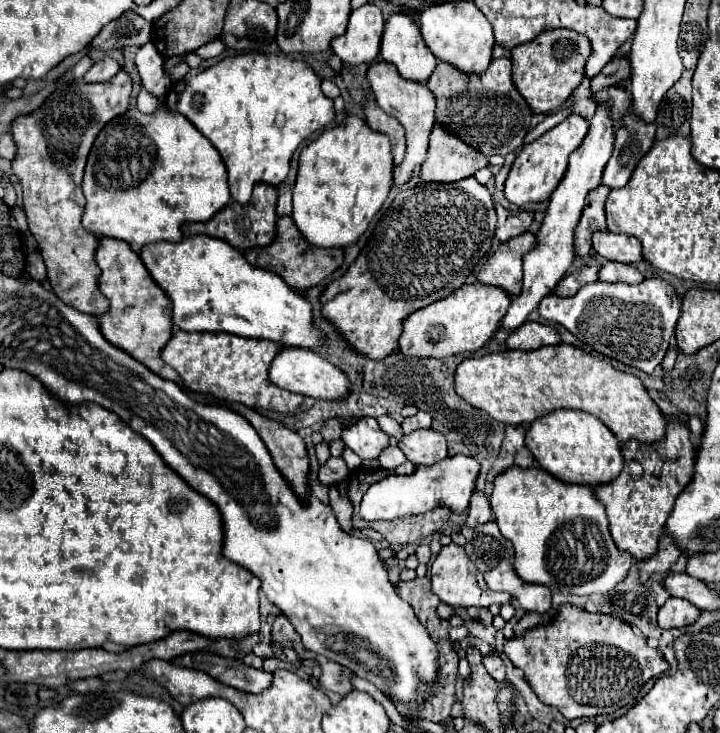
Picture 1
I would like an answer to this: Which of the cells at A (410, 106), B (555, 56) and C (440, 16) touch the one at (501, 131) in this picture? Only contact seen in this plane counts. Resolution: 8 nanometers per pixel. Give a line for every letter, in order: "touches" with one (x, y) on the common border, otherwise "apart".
A: touches (435, 101)
B: touches (517, 89)
C: touches (465, 71)

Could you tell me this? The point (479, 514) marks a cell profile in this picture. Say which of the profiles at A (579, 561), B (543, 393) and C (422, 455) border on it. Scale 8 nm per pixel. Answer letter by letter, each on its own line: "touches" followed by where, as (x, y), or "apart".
A: touches (490, 508)
B: apart
C: apart

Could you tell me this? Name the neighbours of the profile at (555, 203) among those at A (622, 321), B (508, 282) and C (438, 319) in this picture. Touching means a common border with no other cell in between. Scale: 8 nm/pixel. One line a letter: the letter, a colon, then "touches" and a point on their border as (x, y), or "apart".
A: touches (542, 298)
B: touches (521, 267)
C: touches (504, 314)

